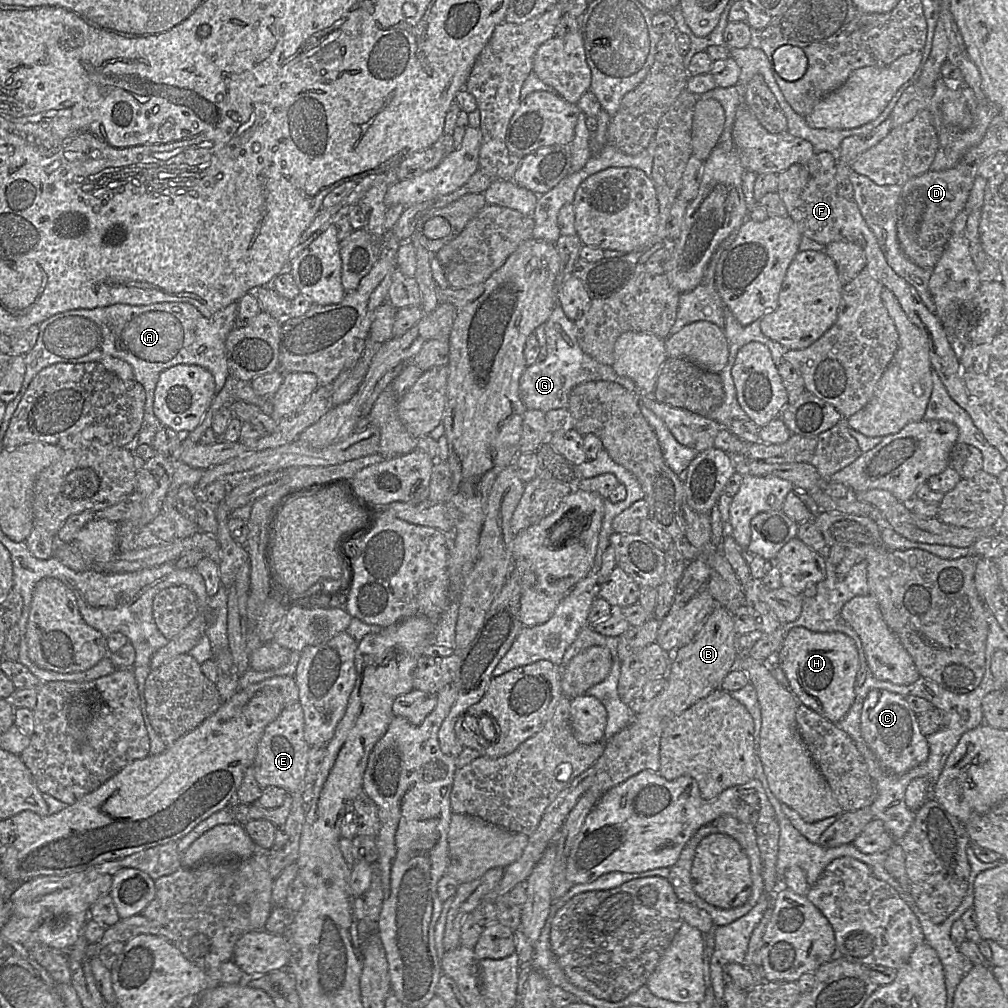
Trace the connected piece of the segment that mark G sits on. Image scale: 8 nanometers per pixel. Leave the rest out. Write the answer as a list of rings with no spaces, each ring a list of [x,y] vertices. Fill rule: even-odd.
[[[558,303],[544,326],[546,335],[545,359],[527,365],[519,380],[519,396],[527,409],[540,410],[544,413],[553,409],[568,409],[571,390],[576,385],[588,381],[616,382],[628,391],[638,392],[631,379],[617,375],[611,366],[598,363],[581,350],[577,343],[575,323],[567,318]],[[563,328],[570,338],[569,345],[561,337]]]

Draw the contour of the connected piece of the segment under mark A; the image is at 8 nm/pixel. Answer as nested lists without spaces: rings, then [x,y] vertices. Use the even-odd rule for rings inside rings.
[[[162,302],[142,306],[114,304],[94,309],[69,310],[56,314],[38,325],[39,335],[37,342],[24,355],[26,372],[21,390],[26,391],[37,373],[55,363],[82,364],[92,361],[100,362],[104,356],[121,359],[132,367],[134,380],[144,387],[146,393],[144,417],[138,432],[138,444],[152,446],[156,433],[162,427],[162,424],[153,412],[154,392],[161,372],[178,364],[200,365],[213,375],[216,393],[221,391],[229,376],[225,341],[228,334],[235,328],[237,311],[238,303],[234,302],[211,317],[205,317],[189,303]]]

